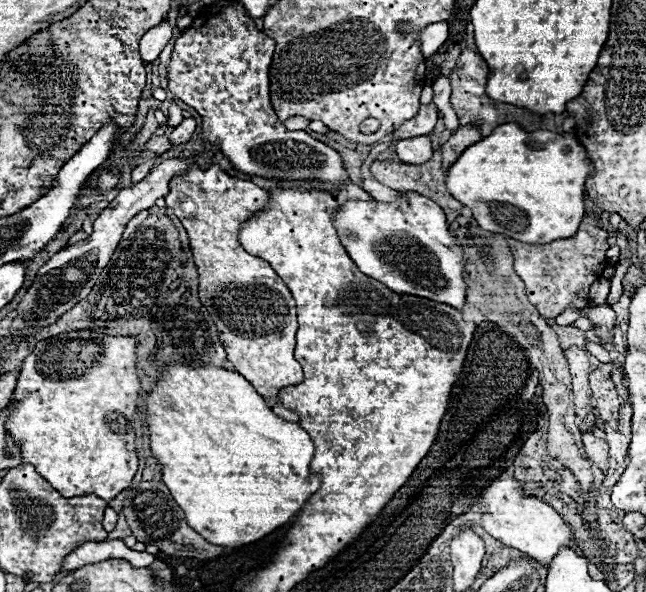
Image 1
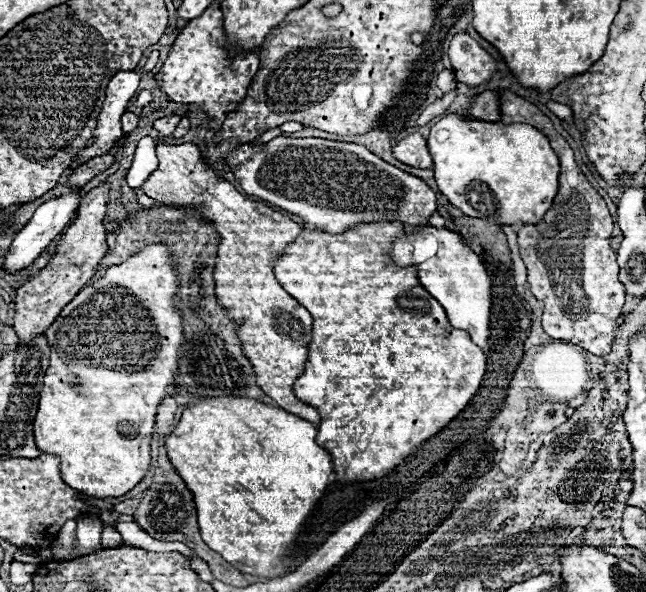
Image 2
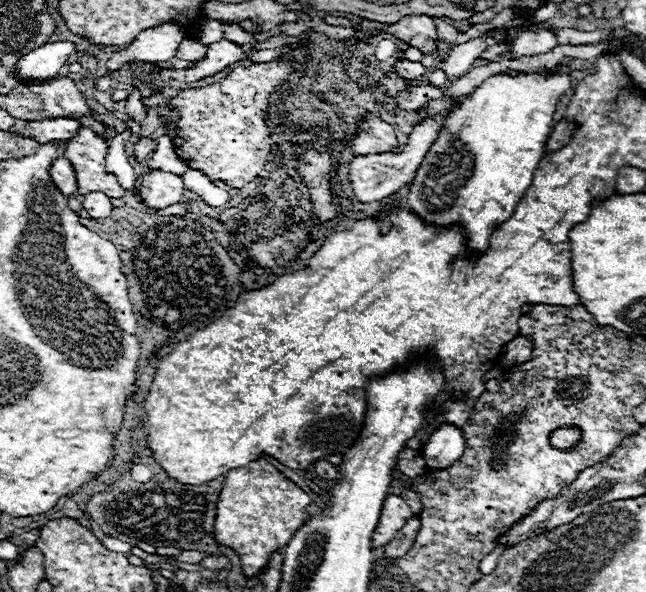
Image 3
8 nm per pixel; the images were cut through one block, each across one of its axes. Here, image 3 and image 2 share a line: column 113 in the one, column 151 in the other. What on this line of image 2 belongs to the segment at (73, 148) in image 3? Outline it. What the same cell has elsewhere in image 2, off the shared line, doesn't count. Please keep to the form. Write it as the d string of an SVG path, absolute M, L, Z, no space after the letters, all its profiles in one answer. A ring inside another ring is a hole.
M158 140L156 156L160 164L142 184L144 194L164 202L166 206L194 208L206 220L214 222L220 232L214 270L216 298L238 326L238 336L244 342L244 352L254 366L258 386L280 408L318 426L318 410L298 400L292 390L292 384L304 372L308 358L308 344L312 342L312 316L278 284L272 268L272 262L284 254L292 240L296 240L302 226L286 214L278 210L274 212L260 202L242 196L230 182L218 178L194 144L172 146Z

